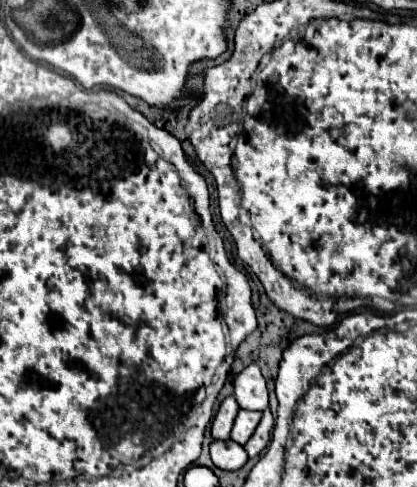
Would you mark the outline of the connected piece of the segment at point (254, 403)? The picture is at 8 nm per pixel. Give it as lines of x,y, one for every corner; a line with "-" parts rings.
248,365
240,375
236,375
234,397
242,409
252,409
252,411
268,409
266,381
258,365

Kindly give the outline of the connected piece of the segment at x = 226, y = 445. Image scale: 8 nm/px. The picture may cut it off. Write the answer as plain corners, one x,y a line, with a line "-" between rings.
232,439
212,441
210,443
210,457
216,467
226,469
226,471
236,471
248,461
248,453
244,451
244,447
234,443

